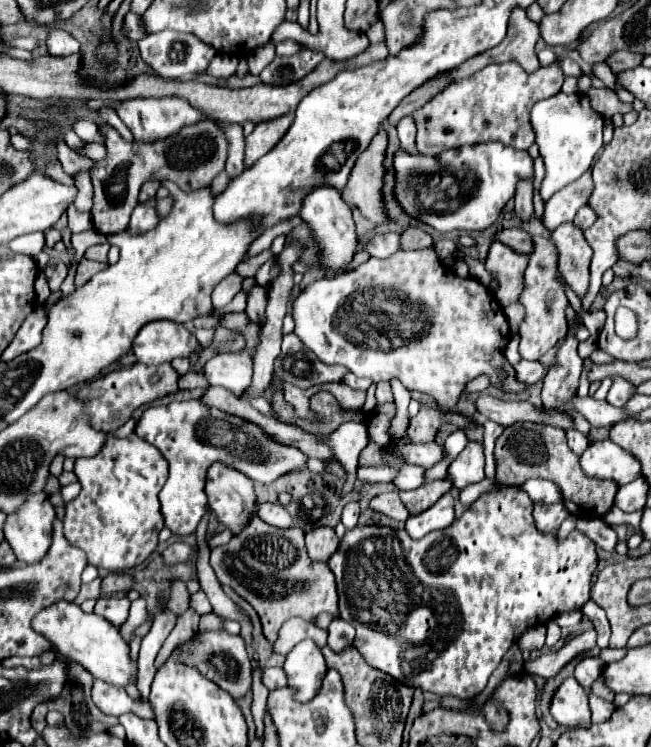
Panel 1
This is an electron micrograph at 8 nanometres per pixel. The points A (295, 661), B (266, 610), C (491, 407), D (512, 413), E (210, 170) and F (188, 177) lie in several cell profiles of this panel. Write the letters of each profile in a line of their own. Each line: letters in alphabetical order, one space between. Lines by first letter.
A
B
C D
E F

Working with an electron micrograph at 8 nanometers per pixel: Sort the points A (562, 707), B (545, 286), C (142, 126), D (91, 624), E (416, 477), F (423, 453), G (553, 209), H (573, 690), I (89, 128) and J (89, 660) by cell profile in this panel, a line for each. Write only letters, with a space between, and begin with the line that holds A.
A H
B
C
D J
E
F
G
I

